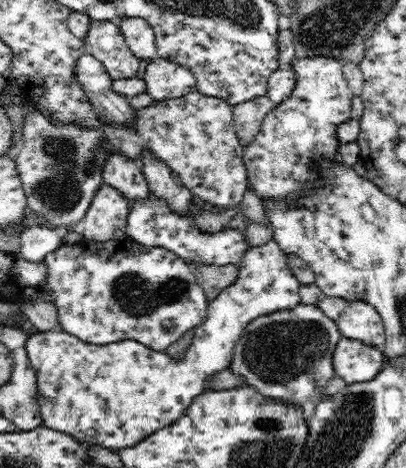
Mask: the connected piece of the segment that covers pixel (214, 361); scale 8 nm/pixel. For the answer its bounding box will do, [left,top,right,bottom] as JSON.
[26,239,302,451]

